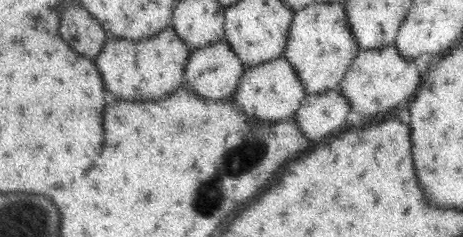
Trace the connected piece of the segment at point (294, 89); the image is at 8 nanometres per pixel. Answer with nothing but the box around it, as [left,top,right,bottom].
[232,56,306,123]

